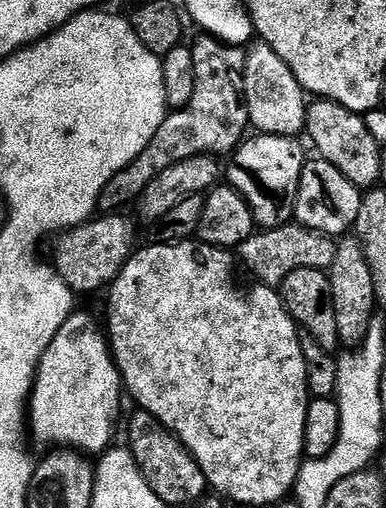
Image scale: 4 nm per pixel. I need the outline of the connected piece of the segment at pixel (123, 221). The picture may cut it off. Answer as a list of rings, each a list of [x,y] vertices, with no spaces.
[[[102,214],[89,222],[71,228],[61,237],[58,244],[58,273],[71,292],[98,292],[113,284],[130,257],[136,251],[134,244],[134,224],[126,214]]]

